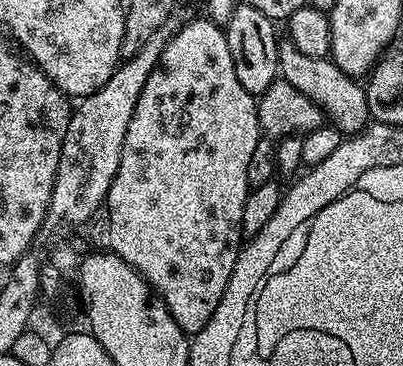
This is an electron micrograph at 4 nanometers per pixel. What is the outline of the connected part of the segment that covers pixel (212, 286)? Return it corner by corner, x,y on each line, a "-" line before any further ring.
205,17
191,18
188,25
184,25
180,30
172,36
168,41
168,45
160,53
160,61
156,65
156,69
152,69
152,73
148,77
148,81
144,81
144,89
140,93
140,101
136,101
136,109
132,113
132,121
128,121
128,133
124,133
124,145
120,153
120,165
116,169
116,177
112,181
110,191
106,194
104,204
105,210
110,210
110,244
109,250
115,255
119,255
124,261
128,261
128,265
132,265
132,269
136,269
150,283
151,289
158,294
164,301
168,313
172,313
172,321
176,321
176,325
180,325
180,329
187,335
193,337
196,333
200,333
200,329
204,329
204,325
208,325
208,321
212,321
212,313
216,313
216,305
220,305
220,297
224,297
224,289
228,285
228,281
234,272
234,266
238,260
238,253
244,246
244,236
242,234
242,218
244,217
244,201
248,197
251,185
248,181
248,164
252,162
252,152
256,150
260,138
260,128
258,126
258,104
255,96
248,93
248,89
244,89
240,85
240,77
236,77
236,65
232,53
228,49
228,41
226,40
226,32
221,27
217,27
211,19

